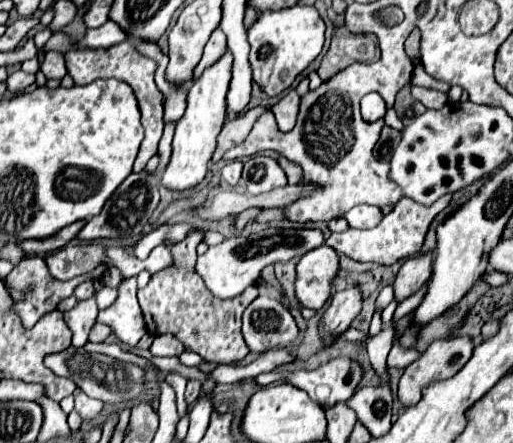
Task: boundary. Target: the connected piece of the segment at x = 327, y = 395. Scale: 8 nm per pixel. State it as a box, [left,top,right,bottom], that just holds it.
[255,358,361,410]

